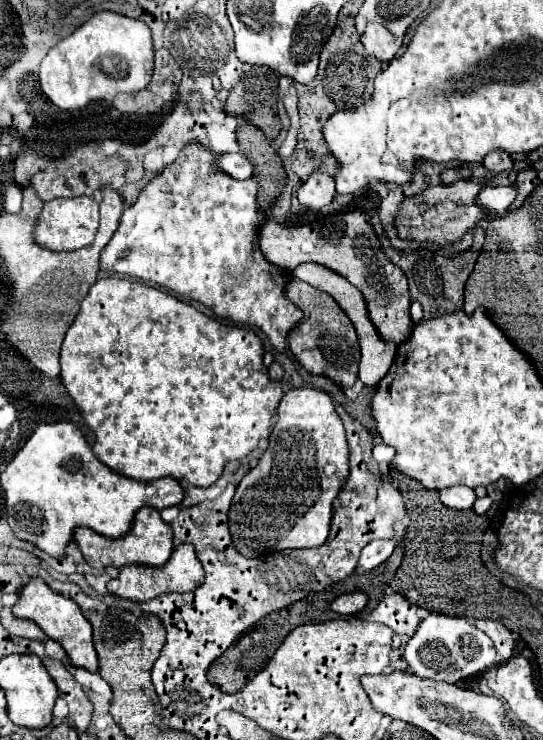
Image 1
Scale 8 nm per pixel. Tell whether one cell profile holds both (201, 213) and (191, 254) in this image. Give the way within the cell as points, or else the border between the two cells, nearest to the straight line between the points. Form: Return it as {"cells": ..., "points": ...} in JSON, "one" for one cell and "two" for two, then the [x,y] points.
{"cells":"one","points":[[191,236]]}

